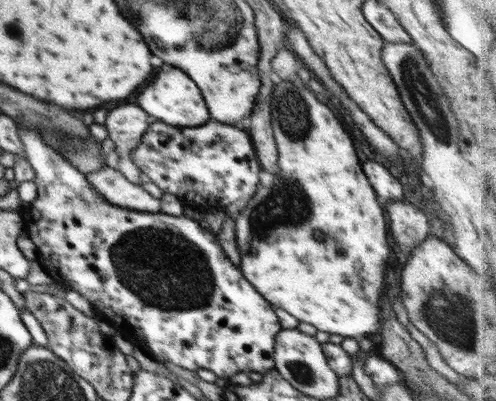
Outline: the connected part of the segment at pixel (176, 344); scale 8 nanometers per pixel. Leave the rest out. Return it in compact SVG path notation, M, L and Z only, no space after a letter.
M18 127L18 130L20 141L22 141L22 145L24 145L24 156L28 162L30 162L32 170L34 170L35 176L33 181L37 186L37 198L28 205L34 222L27 229L29 230L31 239L37 246L38 255L36 260L41 264L42 268L46 270L46 274L50 274L54 280L62 282L68 289L79 292L88 302L91 302L94 309L98 308L98 312L108 314L110 320L122 318L122 328L132 328L132 332L134 332L134 338L132 339L132 336L130 336L130 342L149 353L149 355L157 361L162 362L166 360L166 362L172 362L172 364L176 364L176 366L181 366L193 372L196 372L198 369L210 370L210 372L214 372L214 374L217 374L220 378L228 380L230 380L234 374L238 374L238 372L259 372L263 375L275 368L273 357L275 338L282 329L279 318L276 316L275 308L272 308L272 306L260 296L260 293L252 287L252 284L244 279L240 270L225 255L214 233L200 227L198 221L194 221L184 215L170 216L170 214L164 214L162 212L138 212L108 203L108 201L104 199L104 196L98 194L95 188L92 188L92 185L86 181L86 176L74 168L62 154L56 152L52 146L48 146L48 144L42 140L38 129L34 127L31 129Z

